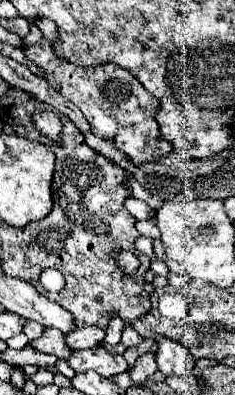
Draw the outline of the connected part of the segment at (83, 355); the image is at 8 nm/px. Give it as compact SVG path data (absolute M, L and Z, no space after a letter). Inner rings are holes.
M96 346L96 348L88 348L88 350L74 350L72 356L68 358L68 364L76 372L94 370L104 378L114 378L116 374L128 370L124 356L110 354L104 346Z

